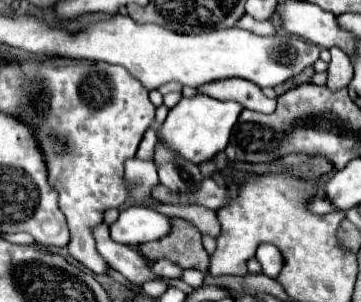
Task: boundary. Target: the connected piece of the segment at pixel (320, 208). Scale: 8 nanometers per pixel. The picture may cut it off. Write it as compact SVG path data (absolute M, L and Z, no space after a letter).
M314 197L308 202L308 211L318 215L324 215L335 212L336 208L327 199Z

